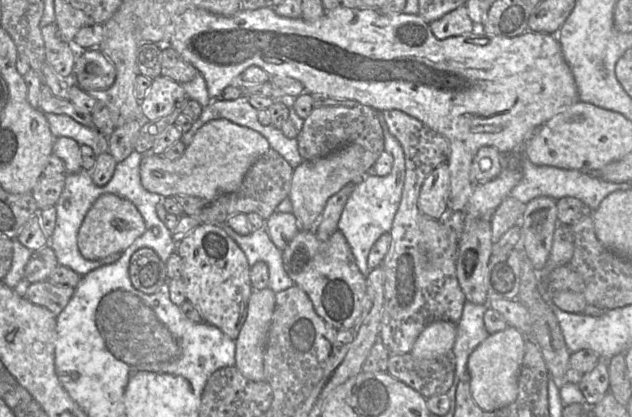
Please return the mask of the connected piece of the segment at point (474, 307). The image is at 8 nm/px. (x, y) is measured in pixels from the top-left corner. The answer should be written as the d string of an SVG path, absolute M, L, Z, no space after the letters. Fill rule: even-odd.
M466 302L462 317L456 325L457 337L452 351L455 356L456 369L453 384L458 384L467 371L467 362L471 353L490 335L484 325L487 304Z

